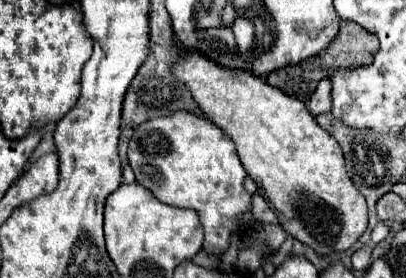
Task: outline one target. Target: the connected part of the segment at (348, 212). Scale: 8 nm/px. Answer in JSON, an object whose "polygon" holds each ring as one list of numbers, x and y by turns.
{"polygon":[[181,52,173,72,189,86,201,112,233,140,241,164,259,186,259,194,265,196,269,206,275,210,279,224,285,226,293,238,311,246,321,256,349,250,361,238,361,234,367,230,367,202,349,180,341,146,315,122,301,100,283,94,279,88,269,86,263,78,249,72,241,74,221,68,215,62,209,62,205,56,201,58,197,52]]}

